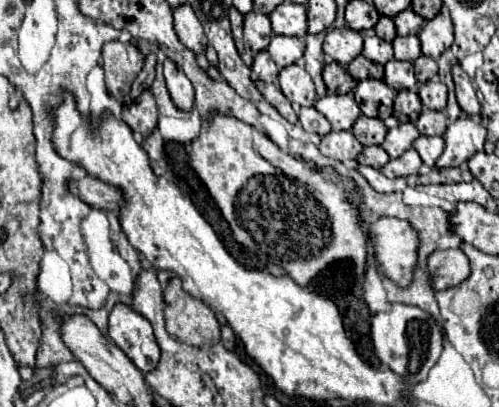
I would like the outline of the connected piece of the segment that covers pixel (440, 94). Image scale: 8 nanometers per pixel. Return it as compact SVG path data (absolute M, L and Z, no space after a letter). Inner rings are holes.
M436 79L426 81L424 85L420 85L418 95L422 105L426 105L428 109L442 111L446 107L446 85L442 81L436 81Z

